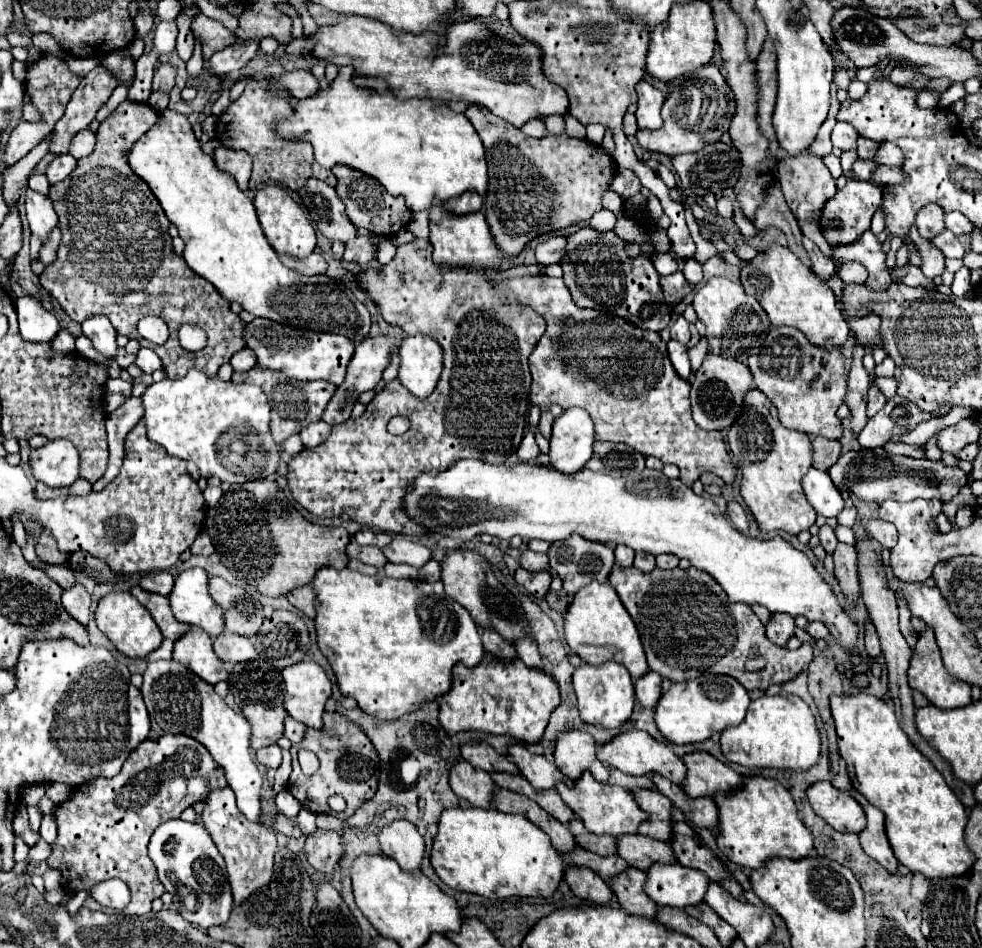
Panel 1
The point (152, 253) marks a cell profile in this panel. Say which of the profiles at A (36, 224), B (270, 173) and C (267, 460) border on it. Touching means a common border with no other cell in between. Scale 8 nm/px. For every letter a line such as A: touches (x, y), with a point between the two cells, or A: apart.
A: touches (54, 209)
B: apart
C: touches (188, 371)

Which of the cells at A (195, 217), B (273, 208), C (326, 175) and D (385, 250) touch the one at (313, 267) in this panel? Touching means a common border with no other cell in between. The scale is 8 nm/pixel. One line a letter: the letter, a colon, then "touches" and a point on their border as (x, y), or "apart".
A: touches (296, 270)
B: touches (295, 257)
C: apart
D: apart

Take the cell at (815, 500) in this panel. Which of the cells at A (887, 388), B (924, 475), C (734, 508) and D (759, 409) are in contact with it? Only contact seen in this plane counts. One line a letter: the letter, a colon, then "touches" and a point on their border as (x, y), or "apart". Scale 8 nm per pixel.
A: apart
B: touches (832, 481)
C: apart
D: touches (804, 492)

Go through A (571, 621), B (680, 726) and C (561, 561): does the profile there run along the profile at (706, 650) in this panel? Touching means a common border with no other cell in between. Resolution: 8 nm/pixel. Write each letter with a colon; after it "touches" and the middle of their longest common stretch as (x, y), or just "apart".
A: touches (633, 623)
B: touches (715, 673)
C: touches (610, 573)

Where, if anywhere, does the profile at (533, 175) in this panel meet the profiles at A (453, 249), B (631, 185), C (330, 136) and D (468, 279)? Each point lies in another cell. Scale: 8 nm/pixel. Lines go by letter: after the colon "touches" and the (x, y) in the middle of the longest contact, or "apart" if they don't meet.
A: touches (492, 233)
B: touches (612, 178)
C: touches (484, 151)
D: apart

